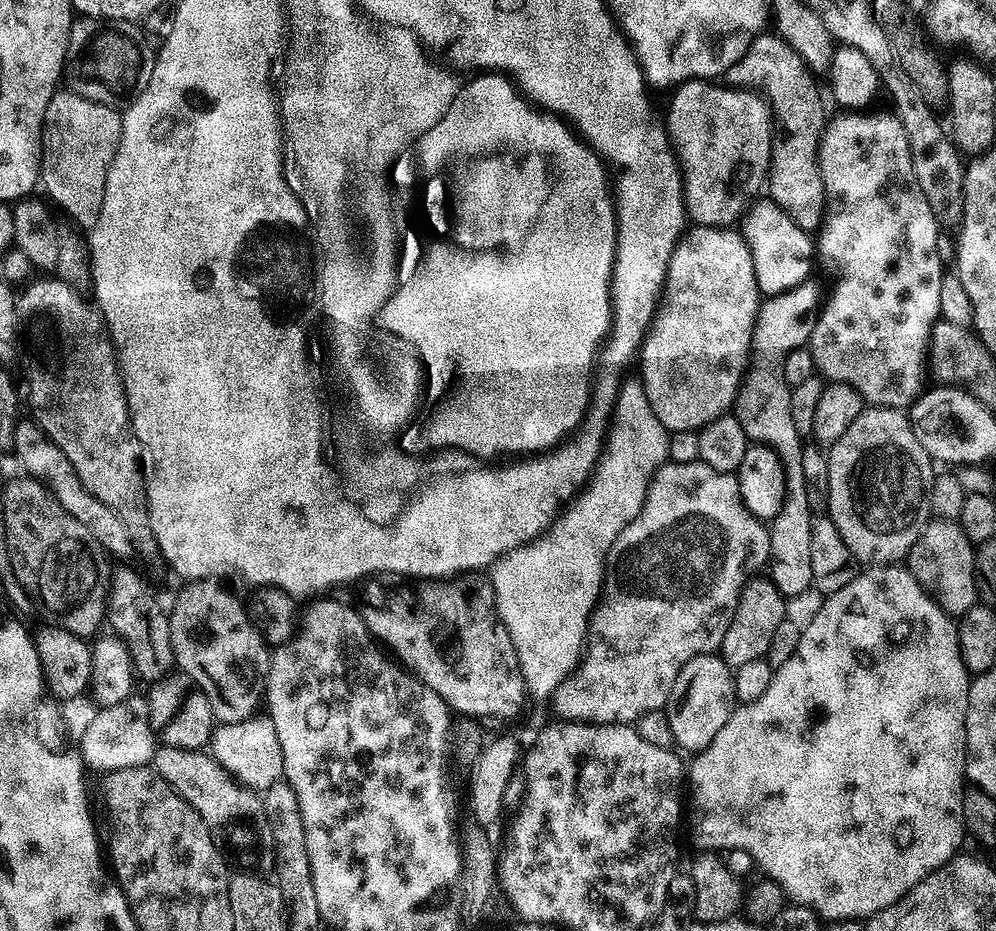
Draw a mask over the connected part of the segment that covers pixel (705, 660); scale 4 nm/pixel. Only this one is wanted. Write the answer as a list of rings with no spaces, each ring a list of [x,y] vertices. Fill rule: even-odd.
[[[719,654],[695,656],[682,666],[682,670],[678,670],[678,678],[674,678],[666,705],[670,734],[677,749],[685,748],[688,754],[698,753],[710,746],[710,742],[714,742],[714,734],[726,726],[738,704],[732,673],[733,669]]]

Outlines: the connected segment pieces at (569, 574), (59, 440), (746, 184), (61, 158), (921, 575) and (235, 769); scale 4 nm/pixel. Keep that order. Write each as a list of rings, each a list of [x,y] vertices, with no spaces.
[[[625,375],[615,389],[614,395],[616,395],[616,405],[612,408],[612,429],[608,432],[608,441],[605,442],[604,449],[601,450],[600,456],[598,452],[598,455],[595,457],[594,463],[590,468],[590,475],[583,485],[582,491],[575,497],[574,502],[569,503],[567,507],[557,515],[556,519],[548,525],[546,532],[537,536],[535,540],[531,540],[526,544],[522,544],[510,550],[505,553],[504,556],[497,557],[490,565],[490,579],[492,581],[492,589],[494,590],[494,598],[496,599],[496,614],[503,631],[510,638],[510,642],[513,643],[514,654],[516,655],[518,666],[520,667],[520,674],[524,679],[524,691],[531,699],[533,696],[536,700],[547,701],[552,693],[556,691],[557,686],[559,686],[561,682],[576,669],[576,665],[580,663],[588,636],[588,617],[592,615],[592,610],[595,608],[596,601],[600,595],[600,586],[604,581],[604,558],[608,555],[614,538],[618,538],[618,534],[622,534],[624,527],[640,513],[644,505],[648,483],[653,473],[656,472],[656,469],[659,468],[661,464],[668,460],[668,438],[670,433],[667,428],[662,426],[662,422],[658,422],[654,410],[650,410],[650,402],[646,398],[646,390],[639,375]]]
[[[39,278],[33,279],[31,283],[23,289],[24,292],[16,296],[16,315],[19,323],[22,325],[22,340],[28,343],[28,349],[24,348],[22,352],[22,362],[24,358],[24,376],[28,379],[28,400],[32,403],[31,415],[34,417],[41,430],[48,435],[52,441],[58,446],[58,450],[62,450],[62,454],[66,454],[66,458],[70,458],[70,466],[74,466],[74,470],[78,474],[78,478],[82,482],[82,486],[86,486],[86,490],[90,490],[90,494],[94,494],[94,498],[98,498],[98,502],[102,502],[106,506],[110,506],[110,510],[114,510],[114,514],[118,516],[122,522],[122,526],[126,528],[128,535],[128,543],[137,552],[146,563],[152,564],[155,560],[161,559],[160,547],[154,538],[154,530],[150,530],[150,518],[148,517],[148,494],[146,491],[146,480],[140,477],[140,464],[136,461],[136,448],[138,452],[138,444],[135,439],[130,438],[130,417],[128,414],[128,400],[124,396],[124,382],[118,367],[118,352],[114,347],[111,339],[106,335],[106,325],[97,309],[91,303],[88,304],[75,292],[73,285],[69,281],[59,278]]]
[[[688,80],[679,85],[671,93],[672,101],[668,104],[668,124],[666,120],[666,133],[668,142],[674,149],[676,163],[680,170],[680,182],[682,185],[682,193],[684,198],[684,211],[687,219],[693,225],[702,228],[727,228],[735,225],[741,219],[742,213],[747,209],[750,201],[757,195],[756,187],[763,185],[766,180],[768,171],[768,159],[772,154],[772,114],[763,99],[755,92],[741,90],[731,86],[723,86],[719,88],[719,83],[709,82],[706,80]]]
[[[58,90],[50,98],[50,106],[46,106],[46,114],[44,115],[44,129],[42,130],[42,142],[40,143],[40,179],[39,183],[44,184],[44,188],[48,191],[47,199],[53,205],[57,204],[70,219],[76,224],[81,224],[84,230],[90,230],[98,222],[98,214],[102,214],[102,198],[106,194],[106,174],[110,174],[110,162],[114,162],[114,154],[118,150],[118,142],[122,134],[122,122],[120,121],[121,113],[117,109],[110,106],[102,106],[102,102],[90,102],[90,98],[82,98],[78,94],[67,90]]]
[[[929,519],[918,542],[909,550],[906,567],[910,574],[934,598],[934,602],[946,615],[959,618],[978,603],[974,582],[974,546],[954,520]]]
[[[254,714],[249,720],[242,722],[217,723],[210,737],[210,755],[237,784],[251,788],[257,794],[274,786],[274,782],[281,780],[284,775],[282,742],[278,742],[274,722],[267,714]]]

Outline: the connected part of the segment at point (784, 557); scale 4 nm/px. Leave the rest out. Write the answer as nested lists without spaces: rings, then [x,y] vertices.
[[[801,286],[791,288],[777,296],[761,299],[760,309],[752,330],[750,368],[743,374],[742,383],[734,399],[734,415],[752,444],[765,444],[772,448],[784,467],[784,501],[782,510],[770,521],[770,578],[785,598],[800,596],[812,588],[810,570],[810,534],[814,509],[808,501],[806,480],[802,474],[802,454],[805,445],[800,444],[802,434],[790,418],[790,387],[782,379],[781,368],[786,357],[794,350],[807,345],[816,325],[816,314],[822,303],[822,292],[816,288]]]

